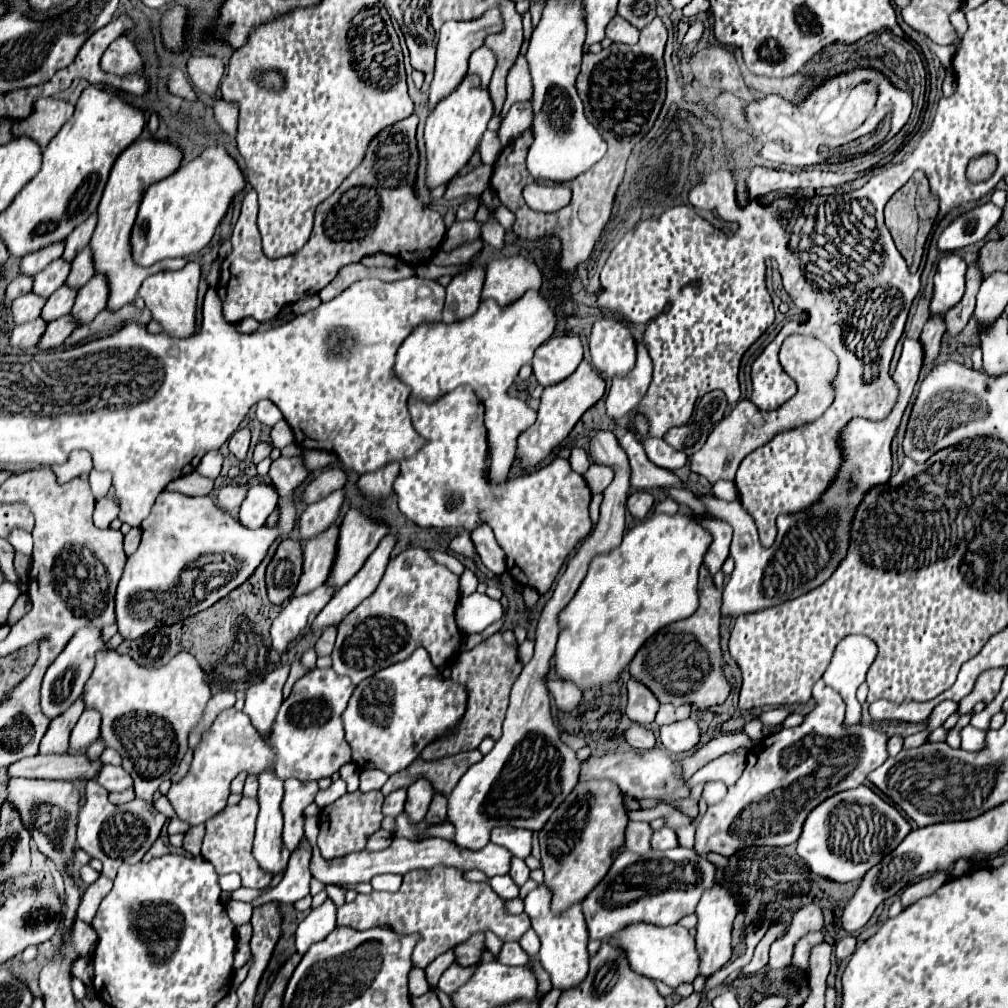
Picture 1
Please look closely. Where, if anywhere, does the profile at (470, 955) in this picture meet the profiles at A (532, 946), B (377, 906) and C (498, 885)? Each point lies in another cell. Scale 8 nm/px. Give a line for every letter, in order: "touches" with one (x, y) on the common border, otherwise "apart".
A: apart
B: touches (467, 937)
C: apart

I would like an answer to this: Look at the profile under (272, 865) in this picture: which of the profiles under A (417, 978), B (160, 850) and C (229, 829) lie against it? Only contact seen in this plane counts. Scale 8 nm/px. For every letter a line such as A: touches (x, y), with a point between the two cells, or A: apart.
A: apart
B: apart
C: touches (253, 840)

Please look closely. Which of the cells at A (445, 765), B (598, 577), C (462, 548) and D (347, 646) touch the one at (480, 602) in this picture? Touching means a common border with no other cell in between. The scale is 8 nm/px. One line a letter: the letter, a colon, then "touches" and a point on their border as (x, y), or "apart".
A: apart
B: apart
C: apart
D: touches (454, 617)

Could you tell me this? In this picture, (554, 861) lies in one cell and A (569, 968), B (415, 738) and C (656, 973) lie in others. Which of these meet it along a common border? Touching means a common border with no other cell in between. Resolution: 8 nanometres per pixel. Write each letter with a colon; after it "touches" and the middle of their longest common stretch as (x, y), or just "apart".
A: touches (551, 901)
B: apart
C: apart

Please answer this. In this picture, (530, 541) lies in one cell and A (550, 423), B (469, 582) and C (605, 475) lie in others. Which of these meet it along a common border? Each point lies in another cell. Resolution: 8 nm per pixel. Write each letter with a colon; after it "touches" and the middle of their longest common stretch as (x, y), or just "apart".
A: touches (520, 436)
B: apart
C: touches (588, 484)

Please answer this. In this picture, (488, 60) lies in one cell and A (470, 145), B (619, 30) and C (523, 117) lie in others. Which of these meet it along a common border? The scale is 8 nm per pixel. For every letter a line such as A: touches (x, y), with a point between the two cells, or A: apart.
A: touches (479, 78)
B: apart
C: apart

